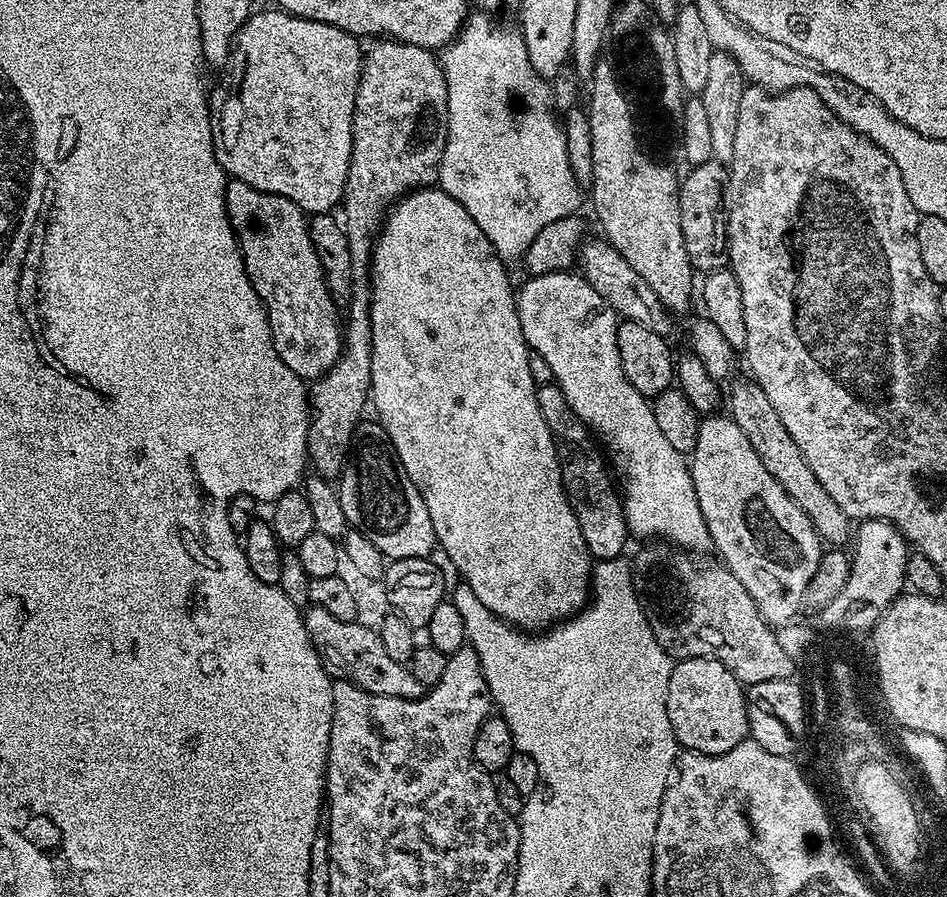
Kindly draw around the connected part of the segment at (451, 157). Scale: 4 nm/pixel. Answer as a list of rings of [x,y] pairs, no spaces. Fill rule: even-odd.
[[[483,10],[473,11],[465,20],[464,27],[456,35],[456,39],[442,52],[444,77],[448,91],[448,137],[440,163],[438,187],[446,194],[450,194],[450,198],[454,198],[454,202],[462,202],[462,206],[466,206],[466,214],[470,214],[470,218],[474,218],[474,222],[478,222],[482,234],[486,234],[486,238],[490,238],[496,255],[504,261],[505,265],[512,266],[515,260],[516,263],[523,261],[530,242],[534,242],[534,238],[538,238],[538,233],[546,226],[550,226],[550,222],[558,222],[558,218],[571,216],[577,211],[582,185],[571,172],[570,159],[566,152],[567,140],[564,137],[561,121],[552,106],[552,89],[549,81],[542,79],[538,70],[534,70],[534,66],[530,66],[530,58],[526,54],[526,42],[519,27],[507,28],[504,24],[495,24],[492,19],[493,17]]]

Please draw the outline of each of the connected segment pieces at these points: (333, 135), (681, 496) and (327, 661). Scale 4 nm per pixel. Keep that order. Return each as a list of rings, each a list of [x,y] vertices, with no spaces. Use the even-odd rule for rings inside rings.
[[[253,11],[247,22],[240,27],[239,34],[232,42],[232,54],[226,61],[228,73],[221,78],[220,85],[216,89],[211,89],[208,92],[208,114],[212,119],[212,148],[216,151],[218,162],[224,167],[225,173],[231,179],[246,182],[250,186],[254,186],[254,190],[262,190],[270,194],[278,194],[282,198],[290,198],[290,202],[294,202],[294,206],[298,206],[306,214],[331,213],[335,209],[335,204],[337,207],[344,199],[344,187],[350,170],[352,119],[354,118],[356,91],[360,81],[362,44],[357,37],[341,28],[313,20],[303,20],[300,16],[291,16],[288,12],[271,11]]]
[[[575,271],[528,276],[525,281],[521,288],[519,285],[516,296],[516,309],[524,341],[531,351],[546,358],[552,371],[552,379],[560,387],[562,394],[566,394],[570,410],[574,410],[574,414],[578,414],[578,418],[582,418],[584,425],[592,431],[602,445],[611,467],[624,475],[622,499],[629,533],[633,537],[663,538],[667,543],[675,544],[693,554],[703,553],[700,551],[704,547],[707,549],[710,541],[706,518],[702,518],[702,506],[698,506],[698,494],[694,494],[689,461],[685,453],[670,446],[669,440],[662,435],[662,429],[654,419],[649,397],[634,390],[634,386],[630,386],[630,378],[626,378],[626,370],[622,370],[622,358],[618,354],[616,337],[617,312],[604,301],[598,290],[594,290],[590,281]]]
[[[315,606],[309,607],[303,613],[306,634],[310,634],[310,642],[314,650],[320,655],[322,666],[327,670],[333,681],[348,680],[354,686],[366,690],[370,694],[378,694],[386,698],[406,698],[416,700],[425,695],[426,685],[414,678],[407,664],[394,662],[382,646],[379,631],[368,629],[351,620],[342,622],[326,610]]]

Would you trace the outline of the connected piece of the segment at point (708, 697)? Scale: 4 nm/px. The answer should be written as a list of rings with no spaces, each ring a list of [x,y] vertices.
[[[686,658],[673,663],[670,686],[666,690],[666,714],[670,714],[670,726],[674,726],[677,745],[690,752],[711,756],[726,754],[726,750],[734,750],[734,746],[750,736],[750,713],[745,685],[738,678],[734,678],[734,674],[730,674],[730,670],[722,666],[722,662],[714,658]]]

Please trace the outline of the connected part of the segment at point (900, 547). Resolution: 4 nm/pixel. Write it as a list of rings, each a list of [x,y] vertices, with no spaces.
[[[866,520],[857,528],[860,529],[854,532],[856,549],[850,552],[846,586],[842,586],[842,590],[824,607],[824,620],[829,620],[831,627],[844,626],[849,622],[859,622],[865,626],[871,620],[877,620],[906,588],[910,545],[903,534],[887,520]]]

